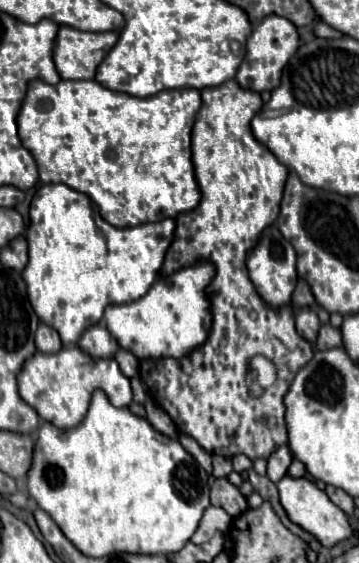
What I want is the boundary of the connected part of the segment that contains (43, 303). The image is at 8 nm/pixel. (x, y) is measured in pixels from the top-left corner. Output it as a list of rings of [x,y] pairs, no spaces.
[[[51,183],[39,187],[31,203],[29,217],[31,223],[25,233],[25,239],[29,243],[29,263],[23,271],[23,279],[27,283],[27,295],[37,317],[45,325],[59,331],[65,347],[75,345],[89,325],[99,323],[107,305],[133,303],[135,299],[143,297],[149,291],[149,287],[159,275],[165,251],[169,249],[175,233],[173,219],[143,223],[125,229],[113,227],[107,221],[103,221],[103,217],[99,215],[99,207],[87,195],[63,183]]]

